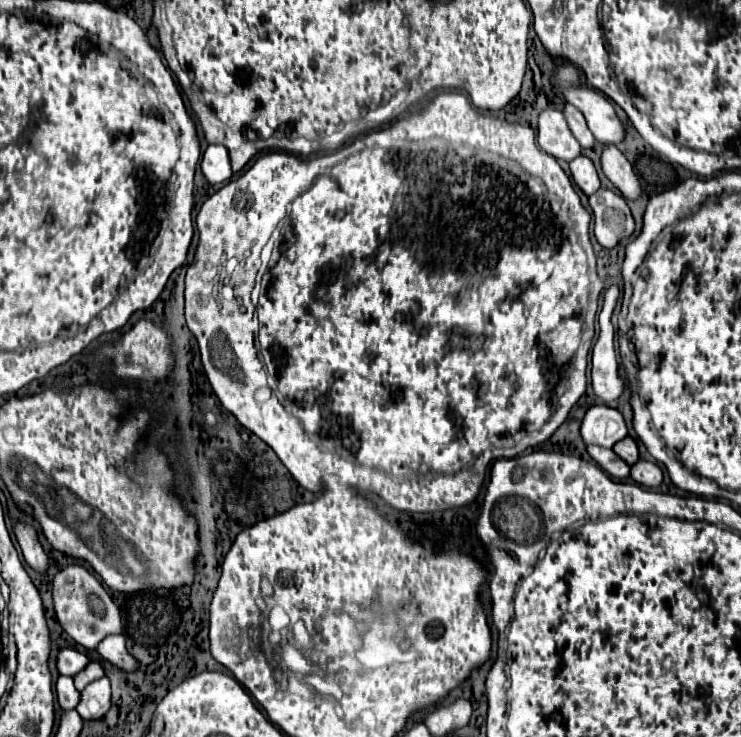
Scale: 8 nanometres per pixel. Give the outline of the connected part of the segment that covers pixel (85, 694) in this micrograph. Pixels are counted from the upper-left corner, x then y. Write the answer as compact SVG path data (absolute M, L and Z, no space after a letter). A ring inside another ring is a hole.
M101 677L81 691L81 701L75 707L83 719L101 719L111 705L109 679Z

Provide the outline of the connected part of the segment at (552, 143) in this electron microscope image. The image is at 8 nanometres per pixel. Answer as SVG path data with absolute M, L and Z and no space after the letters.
M545 109L539 115L537 143L545 153L563 161L573 161L581 153L581 145L569 131L563 113L557 109Z

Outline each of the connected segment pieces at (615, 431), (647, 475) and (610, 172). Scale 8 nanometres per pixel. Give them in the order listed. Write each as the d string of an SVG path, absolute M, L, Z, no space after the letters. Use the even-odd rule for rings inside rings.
M593 405L581 423L581 439L585 445L613 447L627 435L621 413L609 405Z
M637 461L631 467L631 479L643 487L659 487L663 481L663 471L651 461Z
M603 145L601 151L601 167L607 179L629 199L637 199L641 195L639 179L633 171L633 165L615 145Z

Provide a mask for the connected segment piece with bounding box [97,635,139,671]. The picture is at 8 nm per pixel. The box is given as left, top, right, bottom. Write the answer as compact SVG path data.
M107 635L99 645L97 645L97 653L111 661L113 665L117 665L119 669L125 669L125 671L135 671L139 665L137 661L127 653L127 647L125 647L125 637L123 635Z

